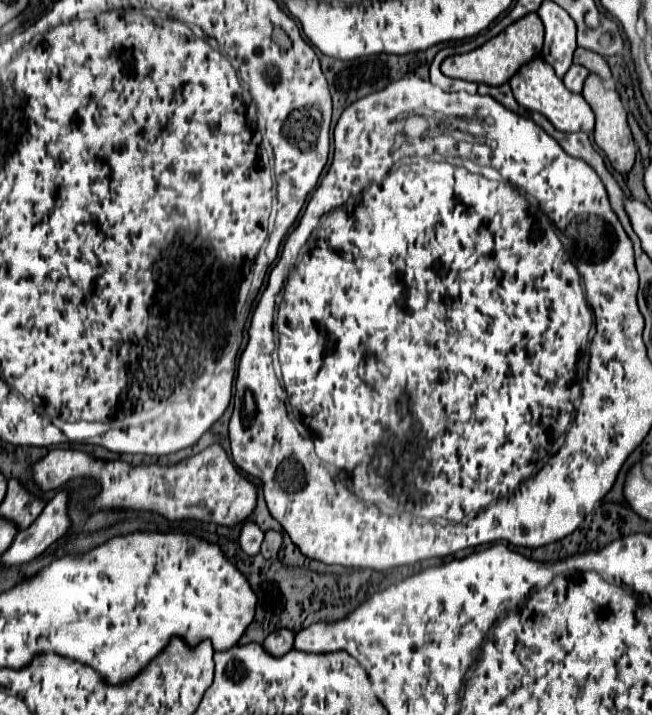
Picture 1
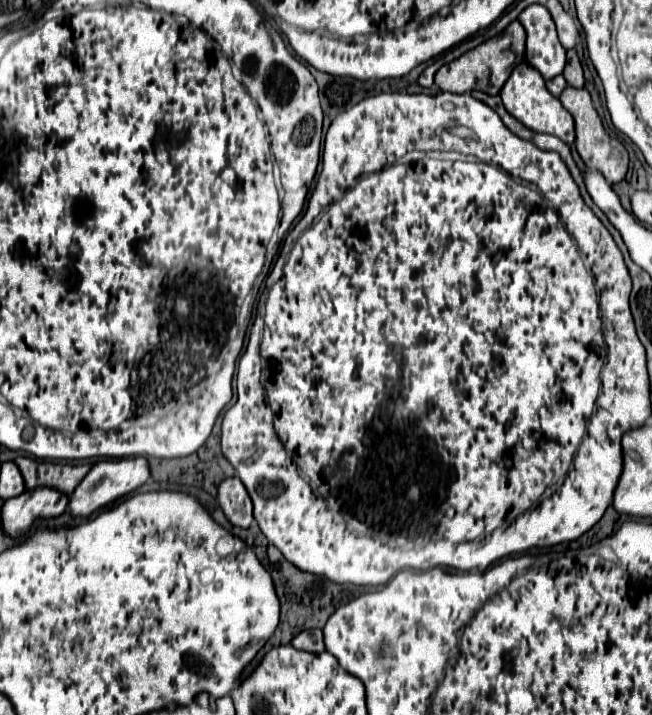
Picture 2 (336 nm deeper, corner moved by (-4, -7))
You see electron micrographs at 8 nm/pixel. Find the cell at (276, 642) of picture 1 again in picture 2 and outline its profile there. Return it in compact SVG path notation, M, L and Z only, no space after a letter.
M303 630L301 634L297 634L291 642L293 648L297 650L305 650L305 652L323 652L325 644L323 644L323 632L321 630Z

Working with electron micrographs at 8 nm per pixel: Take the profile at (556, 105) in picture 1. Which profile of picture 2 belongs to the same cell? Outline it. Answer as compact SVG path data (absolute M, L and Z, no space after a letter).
M527 62L517 64L517 66L513 68L511 76L507 78L507 82L503 84L499 96L501 96L503 106L507 108L507 112L509 112L513 118L521 120L521 124L525 124L529 130L553 134L553 136L561 138L565 144L573 146L573 142L575 142L575 124L573 124L573 118L571 118L569 112L561 106L561 102L547 90L543 76L541 76L533 66L529 66Z

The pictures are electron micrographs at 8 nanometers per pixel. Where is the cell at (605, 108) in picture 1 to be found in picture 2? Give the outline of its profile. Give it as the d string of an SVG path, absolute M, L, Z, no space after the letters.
M567 86L567 88L561 92L559 100L561 100L561 104L565 106L565 110L567 110L567 112L573 116L573 120L575 120L575 136L577 136L577 138L575 138L575 148L577 148L581 160L585 162L585 166L587 166L587 168L593 168L593 170L599 170L609 184L621 182L621 180L625 178L625 174L627 174L627 164L629 164L627 150L623 148L621 142L609 138L609 134L605 132L605 128L603 128L603 124L601 124L601 118L597 116L597 112L595 112L595 108L593 108L593 102L591 102L589 92L587 92L585 88L579 90L579 88Z

